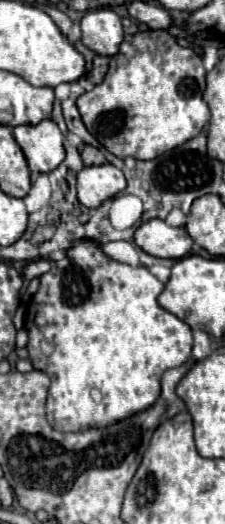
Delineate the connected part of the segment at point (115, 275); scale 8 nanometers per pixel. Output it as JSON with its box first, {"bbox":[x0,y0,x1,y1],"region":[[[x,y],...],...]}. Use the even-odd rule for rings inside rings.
{"bbox":[24,240,192,432],"region":[[[80,240],[76,242],[70,250],[68,250],[68,256],[58,260],[58,262],[52,262],[52,268],[40,276],[40,288],[38,292],[34,294],[32,298],[32,304],[26,312],[26,324],[24,328],[28,330],[28,352],[30,352],[30,362],[34,364],[34,368],[42,370],[48,374],[50,378],[50,390],[48,390],[48,404],[46,404],[46,418],[48,422],[52,424],[52,428],[56,428],[58,432],[80,432],[80,430],[88,430],[88,428],[106,428],[110,424],[116,424],[132,414],[138,414],[142,410],[148,410],[156,398],[160,396],[160,378],[166,370],[170,368],[178,368],[182,366],[190,356],[192,356],[192,330],[190,326],[176,318],[174,314],[170,314],[168,310],[164,310],[160,304],[158,304],[158,296],[160,292],[164,290],[164,284],[150,274],[148,268],[144,266],[128,266],[128,264],[120,264],[120,262],[114,262],[110,260],[100,248],[98,248],[98,242],[90,242],[90,240]],[[42,342],[50,342],[52,344],[52,352],[50,354],[44,354],[42,352]]]}

